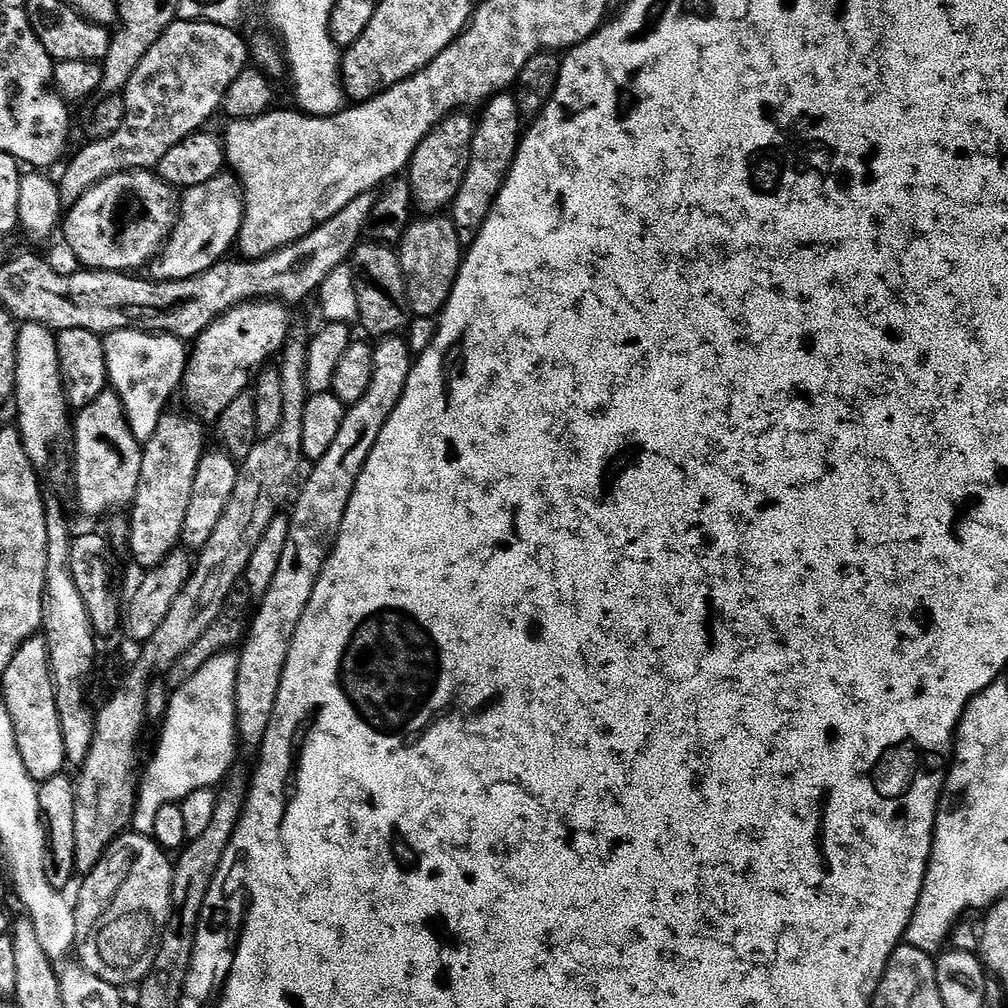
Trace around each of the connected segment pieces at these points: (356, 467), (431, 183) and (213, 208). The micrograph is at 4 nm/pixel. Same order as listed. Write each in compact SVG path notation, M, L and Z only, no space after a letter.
M389 335L375 345L372 353L372 381L366 394L357 404L347 409L342 430L338 430L338 438L334 438L334 446L326 450L322 459L315 461L315 464L322 468L324 466L322 462L326 462L325 456L330 456L334 460L332 470L326 476L326 478L332 478L332 482L356 482L374 442L378 440L378 434L382 432L382 426L387 422L388 415L392 413L402 396L402 390L406 386L414 363L414 352L408 349L406 341L399 340L397 336Z
M449 114L432 129L430 134L416 148L406 169L407 179L411 183L411 192L417 208L426 208L425 211L436 212L451 205L460 188L462 165L466 160L466 153L472 146L474 131L473 117L460 116L464 114Z
M219 174L204 185L187 189L182 196L182 222L173 228L162 251L151 261L151 279L190 279L210 270L224 260L227 251L237 243L243 214L244 194L235 175Z

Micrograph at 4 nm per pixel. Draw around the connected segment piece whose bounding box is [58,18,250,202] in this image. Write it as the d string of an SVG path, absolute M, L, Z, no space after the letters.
M173 19L160 37L146 50L146 54L138 62L133 77L122 93L122 119L103 140L92 140L72 160L72 169L64 176L58 188L64 191L63 199L75 202L86 189L91 188L107 176L115 176L118 172L144 170L156 166L171 147L178 146L180 140L196 132L219 108L227 93L229 85L249 67L250 54L247 45L242 44L236 34L237 29L227 24L212 24L209 20Z

